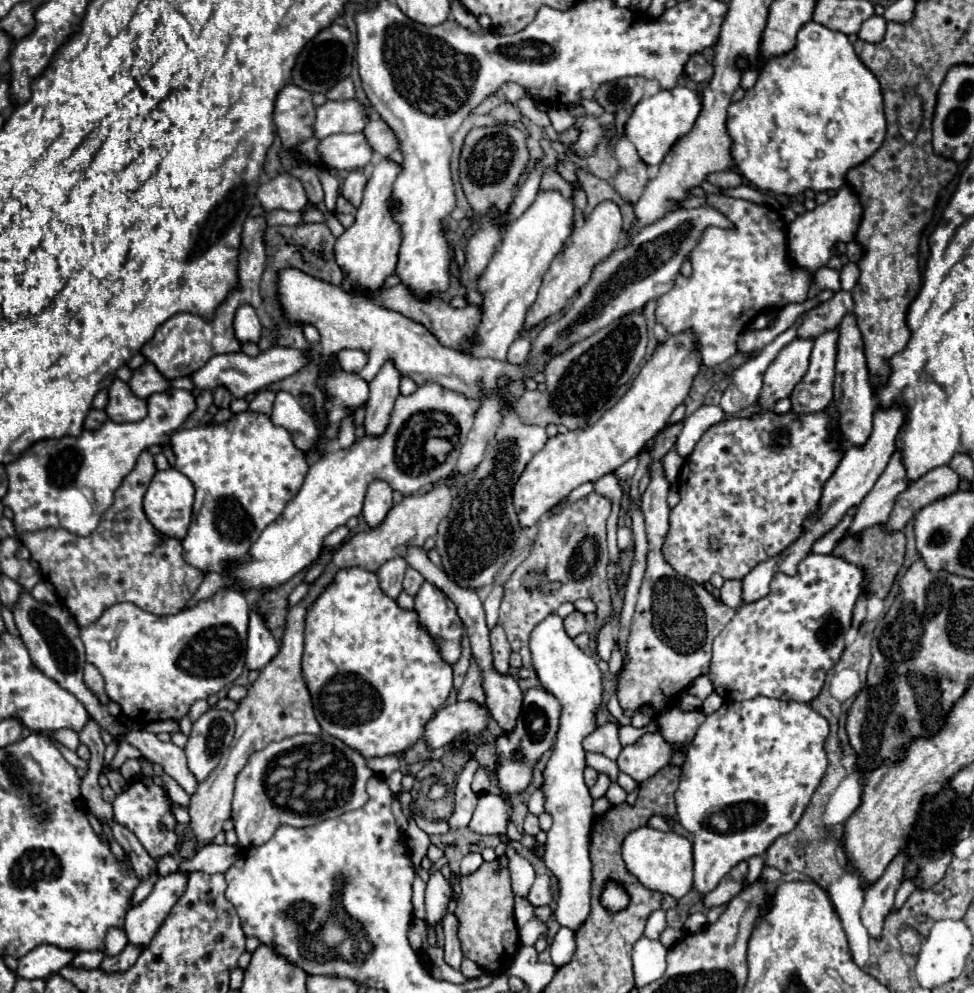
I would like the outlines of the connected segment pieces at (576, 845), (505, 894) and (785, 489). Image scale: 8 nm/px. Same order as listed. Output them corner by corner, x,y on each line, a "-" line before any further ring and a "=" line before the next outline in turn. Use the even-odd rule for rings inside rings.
556,614
548,616
532,630
530,654
540,684
562,706
560,728
556,734
552,756
546,762
546,768
542,772
544,810
552,816
552,828
548,830
548,838
540,860
558,878
560,892
558,892
558,902
554,912
558,922
570,930
578,930
580,924
590,914
592,862
590,862
588,844
590,844
590,832
594,824
594,812
592,812
594,800
588,792
588,786
584,784
586,750
582,748
582,740
596,730
596,712
602,704
602,676
596,658
574,644
574,640
564,632
562,618
=
496,860
484,862
474,874
460,876
460,888
462,894
458,898
454,916
458,918
458,940
462,954
486,970
486,974
504,974
520,950
508,868
500,866
500,872
496,874
=
824,410
822,412
814,412
814,414
808,414
808,416
792,416
792,412
788,414
774,414
774,412
758,412
756,416
750,416
750,418
732,418
732,420
724,420
724,422
718,422
714,426
710,426
702,438
698,440
698,444
694,446
692,454
686,458
680,474
678,474
678,494
680,494
680,502
672,508
672,514
670,514
670,530
668,530
668,536
666,536
666,542
664,542
664,558
668,560
668,564
680,572
680,574
686,574
690,580
696,580
698,584
704,584
710,580
712,574
720,574
724,580
742,580
756,564
768,560
768,558
774,558
778,556
786,546
790,546
792,542
798,540
798,536
802,534
802,522
808,514
812,514
816,508
818,508
818,502
820,502
820,496
822,496
822,488
826,484
826,480
832,476
832,472
836,470
836,466
840,464
842,460
842,448
832,448
832,440
828,440
828,416
824,416
-
712,538
718,538
720,542
720,550
712,550
710,548
710,540

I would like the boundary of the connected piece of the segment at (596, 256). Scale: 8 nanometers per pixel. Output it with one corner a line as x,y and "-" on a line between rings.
602,202
594,208
594,212
584,220
584,226
576,228
572,236
568,238
568,244
558,252
556,260
552,260
548,272
542,278
542,286
538,290
536,302
528,308
524,330
532,330
534,326
542,324
546,318
558,314
564,310
568,300
578,294
578,290
588,282
588,276
592,274
592,268
604,260
604,256
610,256
618,248
618,238
622,236
622,214
620,208
614,202

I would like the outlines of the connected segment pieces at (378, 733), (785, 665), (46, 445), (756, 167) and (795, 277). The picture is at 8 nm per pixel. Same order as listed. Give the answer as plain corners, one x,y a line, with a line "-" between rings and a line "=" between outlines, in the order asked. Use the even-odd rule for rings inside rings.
364,568
340,570
334,582
308,608
302,670
320,728
364,758
400,754
414,746
422,738
428,716
446,702
452,688
452,666
440,660
436,642
420,628
416,612
402,610
396,600
384,596
376,574
=
830,554
806,556
798,566
796,576
786,576
782,572
776,574
772,580
772,590
780,590
780,594
770,592
758,602
740,606
732,622
726,624
726,628
714,640
712,664
708,672
714,690
726,702
740,702
754,696
770,696
794,702
810,702
816,698
824,686
826,672
840,660
844,652
844,636
850,628
852,608
860,596
860,580
860,568
=
166,390
160,394
150,396
148,400
148,416
140,422
112,422
106,420
98,430
82,430
80,436
76,438
60,438
60,440
40,440
32,444
26,452
22,452
14,462
6,464
6,474
8,474
8,492
2,498
2,504
8,506
14,512
14,528
18,534
22,532
36,532
44,528
64,528
76,536
88,536
96,530
100,516
112,506
114,492
122,484
124,476
132,472
140,452
144,452
148,446
154,444
164,444
168,436
180,428
180,424
190,416
190,412
196,408
194,396
188,390
-
78,486
90,486
96,492
96,502
98,502
98,512
94,514
92,504
86,500
86,496
80,492
=
808,22
798,32
796,48
770,58
758,74
756,84
746,90
746,96
730,104
726,130
732,140
734,168
752,186
786,196
796,196
806,188
814,192
838,190
844,186
844,172
864,162
884,142
886,118
880,82
860,62
848,36
=
706,194
706,206
724,214
732,222
732,228
708,226
702,232
700,242
688,254
688,260
692,262
692,274
678,274
674,288
656,300
656,322
660,322
672,336
692,330
702,364
712,368
738,352
736,338
758,314
778,312
788,304
804,302
812,284
812,274
790,260
786,246
786,220
782,218
780,210
722,194

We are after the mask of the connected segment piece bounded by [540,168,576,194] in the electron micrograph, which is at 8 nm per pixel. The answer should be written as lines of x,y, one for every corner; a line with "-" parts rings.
552,168
548,170
548,172
544,172
544,176
542,176
542,184
540,184
542,188
564,188
564,192
576,192
576,186
574,184
570,184
570,182
566,182
558,172
554,172

